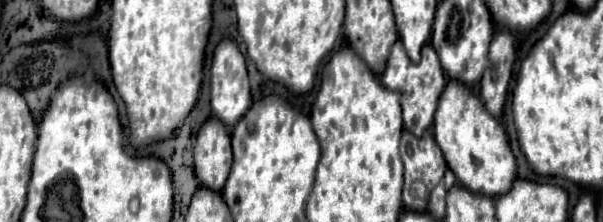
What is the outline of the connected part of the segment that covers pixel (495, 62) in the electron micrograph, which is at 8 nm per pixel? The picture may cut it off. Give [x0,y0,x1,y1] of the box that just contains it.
[481,30,515,116]

